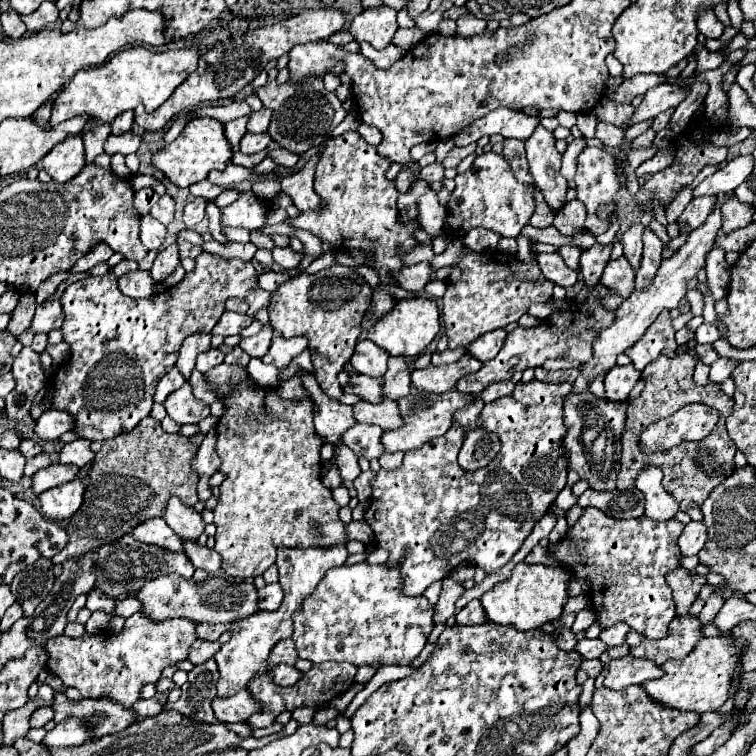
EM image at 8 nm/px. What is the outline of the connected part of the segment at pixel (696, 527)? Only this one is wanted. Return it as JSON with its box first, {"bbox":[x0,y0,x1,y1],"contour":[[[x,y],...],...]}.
{"bbox":[678,522,706,556],"contour":[[[690,522],[684,526],[684,532],[678,538],[680,542],[680,552],[684,556],[694,556],[702,550],[704,542],[706,542],[706,526],[702,522]]]}

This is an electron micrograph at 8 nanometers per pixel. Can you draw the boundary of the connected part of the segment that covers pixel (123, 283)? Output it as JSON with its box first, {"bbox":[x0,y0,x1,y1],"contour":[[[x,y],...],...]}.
{"bbox":[118,272,152,298],"contour":[[[128,272],[124,276],[118,278],[118,288],[124,296],[130,298],[148,298],[152,296],[152,280],[150,280],[150,272]]]}

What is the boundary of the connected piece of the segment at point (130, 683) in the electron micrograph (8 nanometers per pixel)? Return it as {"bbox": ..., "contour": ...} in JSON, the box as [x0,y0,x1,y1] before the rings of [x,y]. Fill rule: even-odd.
{"bbox":[48,614,196,708],"contour":[[[142,614],[126,618],[120,634],[84,634],[80,638],[56,636],[48,640],[48,670],[54,672],[66,686],[80,690],[84,698],[106,696],[130,708],[138,700],[142,686],[160,678],[166,666],[188,658],[188,648],[196,640],[196,624],[186,618],[152,622]]]}

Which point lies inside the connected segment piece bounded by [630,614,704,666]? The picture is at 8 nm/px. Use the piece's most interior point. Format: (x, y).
(685, 631)

